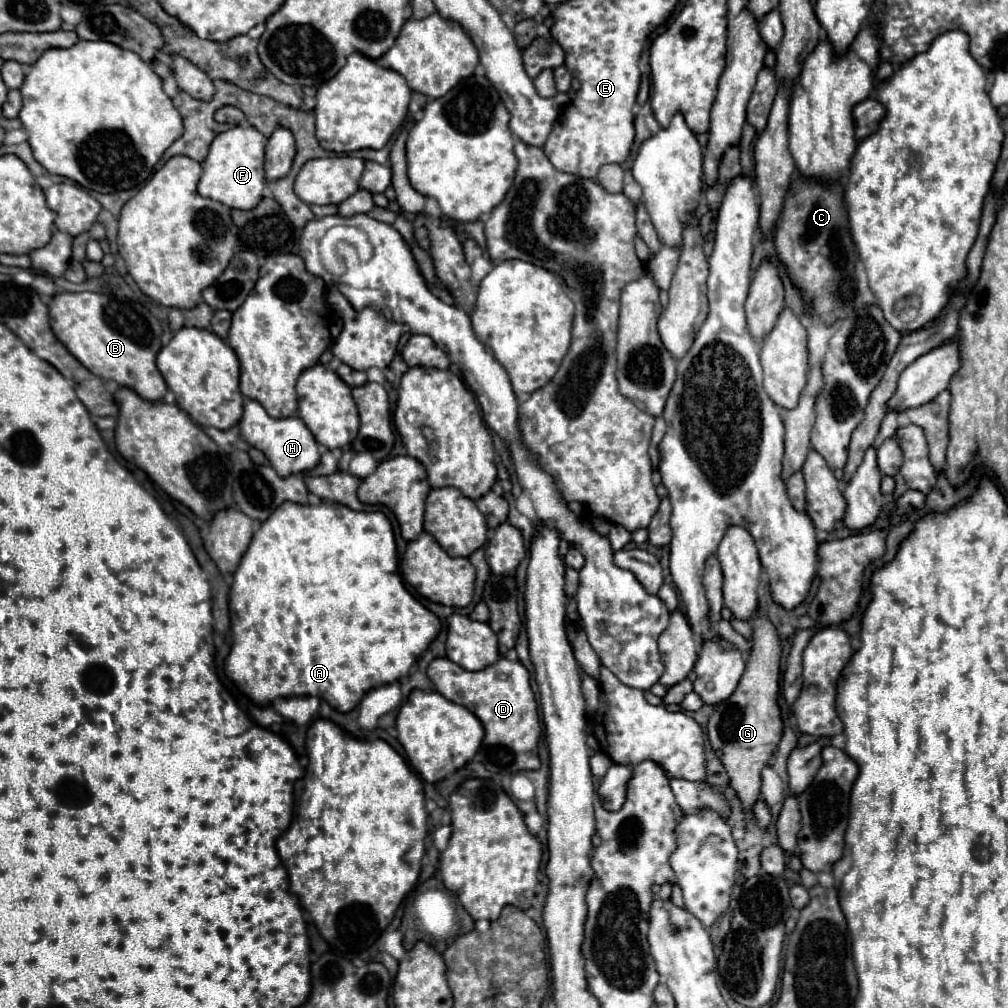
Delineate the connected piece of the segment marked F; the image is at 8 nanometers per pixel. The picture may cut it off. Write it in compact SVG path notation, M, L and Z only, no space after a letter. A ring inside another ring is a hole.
M250 124L234 126L218 134L210 146L206 160L202 162L202 178L198 182L198 192L210 200L222 202L228 208L252 210L262 200L264 192L264 148L266 138Z

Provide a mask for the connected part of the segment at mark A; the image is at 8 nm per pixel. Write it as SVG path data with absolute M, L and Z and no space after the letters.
M284 502L278 510L274 510L274 514L266 522L262 522L246 554L242 556L238 570L234 572L234 582L230 590L230 620L232 620L232 650L226 658L226 676L256 706L268 706L278 698L316 696L326 700L338 712L352 712L360 704L366 692L406 678L416 658L430 646L430 642L440 632L440 620L428 608L424 608L402 584L390 520L382 512L354 512L342 504L328 504L328 502L320 502L318 506Z

